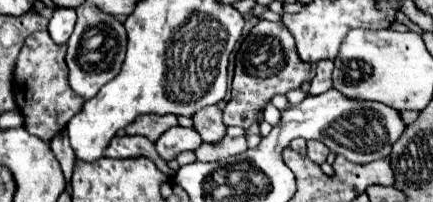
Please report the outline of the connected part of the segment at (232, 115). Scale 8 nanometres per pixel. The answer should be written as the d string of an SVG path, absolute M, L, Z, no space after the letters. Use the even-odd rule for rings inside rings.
M258 21L252 27L252 31L244 37L236 53L232 99L226 103L224 123L250 129L256 123L256 111L264 107L272 99L272 95L298 89L302 81L310 81L314 77L314 71L316 71L314 63L304 63L298 57L294 37L284 27L284 23Z

